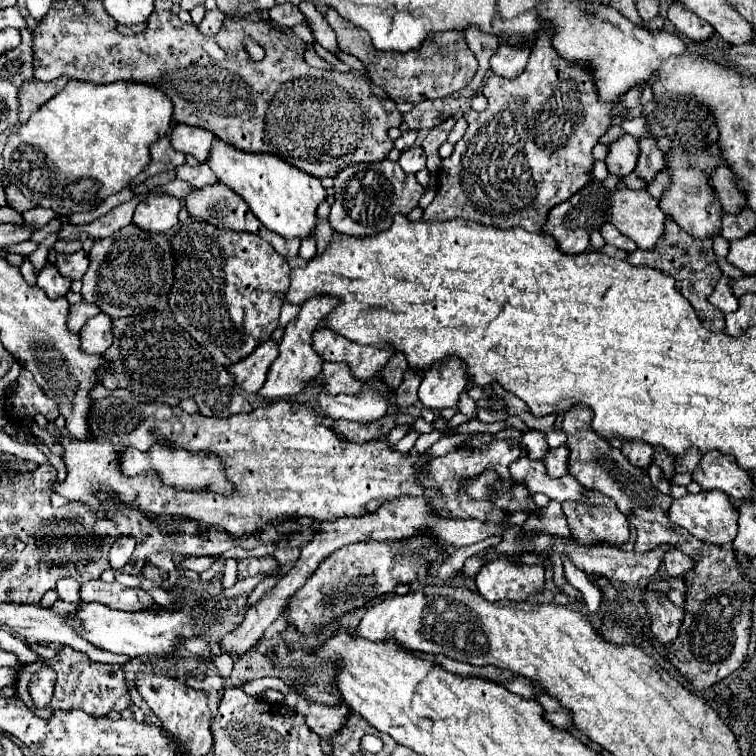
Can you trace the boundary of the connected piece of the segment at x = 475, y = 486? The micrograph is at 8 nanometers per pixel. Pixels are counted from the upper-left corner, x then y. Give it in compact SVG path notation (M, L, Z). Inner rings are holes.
M487 470L487 472L483 472L479 478L465 480L465 482L463 482L463 490L465 490L471 498L479 500L479 498L487 498L487 496L489 496L489 486L493 486L495 482L497 482L497 474Z

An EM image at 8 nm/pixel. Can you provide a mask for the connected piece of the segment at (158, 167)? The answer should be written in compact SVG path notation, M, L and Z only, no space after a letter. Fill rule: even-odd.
M161 138L157 140L151 148L149 148L149 154L151 154L151 162L147 164L147 168L139 174L139 178L135 180L135 184L141 184L145 182L147 178L159 174L159 172L165 172L165 170L175 170L177 166L185 164L185 154L173 150L169 146L169 138Z

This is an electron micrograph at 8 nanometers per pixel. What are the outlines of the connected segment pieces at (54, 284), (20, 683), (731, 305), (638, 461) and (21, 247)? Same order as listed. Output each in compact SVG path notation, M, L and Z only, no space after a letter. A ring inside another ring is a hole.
M45 264L45 268L41 270L41 274L37 276L37 286L41 290L45 290L45 294L49 298L57 298L57 296L65 296L69 292L69 286L71 286L71 280L63 278L57 268L53 264Z
M39 660L39 662L35 662L35 664L27 664L21 672L19 672L19 676L17 676L17 696L29 706L29 708L37 708L35 704L33 704L33 700L31 700L31 694L29 694L29 680L31 680L31 674L33 674L33 670L39 670L41 666L45 666L47 662L43 662L43 660Z
M723 276L715 288L715 292L709 296L709 302L715 304L715 308L719 308L723 314L729 314L729 312L735 312L739 308L737 304L737 298L733 298L731 294L731 288L729 288L729 278Z
M625 442L621 452L627 456L627 460L637 468L647 468L653 460L653 448L645 442Z
M25 241L15 245L6 246L5 249L9 253L17 253L25 256L29 256L32 252L34 252L38 248L39 244L33 241Z

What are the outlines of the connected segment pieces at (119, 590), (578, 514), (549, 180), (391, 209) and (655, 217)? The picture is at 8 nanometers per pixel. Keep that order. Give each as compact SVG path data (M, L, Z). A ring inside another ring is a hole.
M101 580L87 582L81 588L81 600L83 602L101 602L113 610L127 610L135 612L137 608L149 608L149 604L155 604L155 600L143 590L143 588L123 588L119 582L105 584Z
M587 490L585 502L563 502L569 530L579 544L623 546L629 540L629 522L613 506L613 500Z
M547 32L539 34L537 44L533 44L531 48L531 56L529 56L529 64L523 70L521 76L517 76L515 80L505 80L501 76L489 76L483 88L483 96L489 100L489 106L483 112L475 112L475 110L467 110L463 112L463 118L469 122L465 136L455 144L455 152L443 160L441 170L439 170L439 186L437 186L437 196L435 200L425 208L423 220L435 222L435 220L451 220L451 218L465 218L465 220L473 220L485 226L493 226L493 228L513 228L513 226L521 226L529 232L541 232L545 218L549 214L549 210L557 204L561 204L563 200L569 200L575 192L579 192L583 186L587 186L593 180L593 156L591 150L593 146L599 142L599 138L607 132L607 128L611 126L611 116L609 112L613 110L613 104L601 102L593 84L593 76L589 76L589 70L581 64L567 64L561 56L557 56L557 52L551 46L551 38Z
M381 160L373 164L353 164L343 168L333 184L333 204L329 222L335 232L347 236L369 236L373 232L387 230L395 214L407 216L423 196L425 188L417 182L415 174L407 174L397 166L397 162Z
M645 188L615 190L609 200L607 222L629 236L641 250L651 250L665 226L665 212L659 208L659 200L651 198Z

